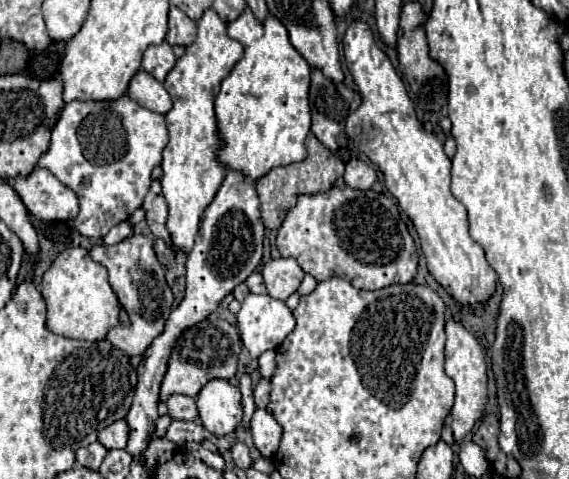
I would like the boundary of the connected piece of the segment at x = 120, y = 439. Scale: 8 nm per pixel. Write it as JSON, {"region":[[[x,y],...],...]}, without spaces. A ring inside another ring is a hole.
{"region":[[[114,421],[106,429],[102,429],[100,435],[98,435],[98,441],[106,449],[124,449],[126,441],[128,441],[128,425],[126,425],[126,421]]]}

